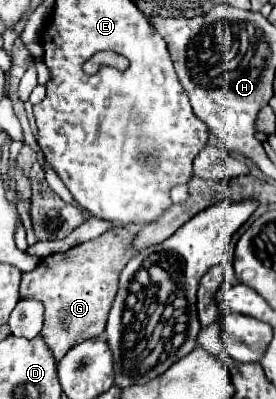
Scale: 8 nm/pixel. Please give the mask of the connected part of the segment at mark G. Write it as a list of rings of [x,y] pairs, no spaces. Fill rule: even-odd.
[[[112,226],[102,236],[70,248],[68,252],[50,254],[38,262],[36,270],[22,274],[20,298],[40,300],[46,308],[42,336],[52,348],[56,362],[86,336],[100,336],[106,328],[110,308],[118,292],[118,276],[126,262],[136,254],[130,244],[134,234],[122,226]]]

